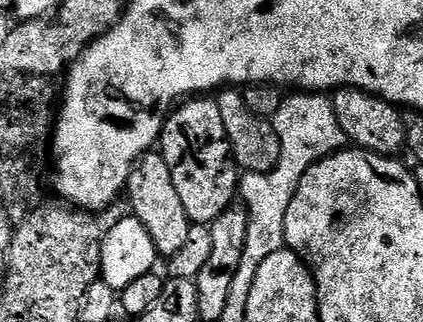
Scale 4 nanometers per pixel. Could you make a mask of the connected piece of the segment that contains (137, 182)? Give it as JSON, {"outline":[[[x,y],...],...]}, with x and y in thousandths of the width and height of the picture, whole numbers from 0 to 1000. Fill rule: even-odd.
{"outline":[[[352,472],[322,509],[322,525],[303,553],[298,615],[312,624],[310,661],[333,686],[364,752],[364,770],[381,804],[395,807],[435,767],[440,730],[449,720],[449,693],[440,646],[411,584],[411,547],[392,509],[385,475]]]}

